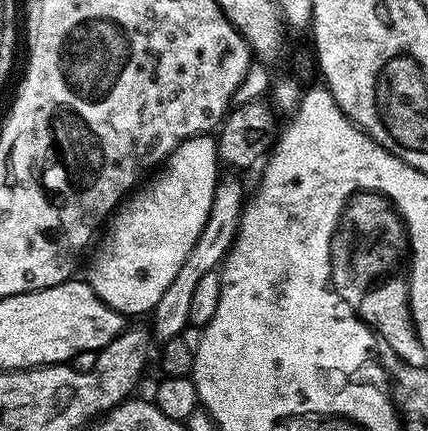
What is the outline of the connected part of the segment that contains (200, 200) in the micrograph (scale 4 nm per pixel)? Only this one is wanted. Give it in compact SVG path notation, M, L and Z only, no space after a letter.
M195 135L186 139L142 186L116 207L102 232L99 252L85 274L93 293L97 293L105 305L124 317L146 316L155 310L157 301L161 301L165 289L172 284L173 277L177 277L181 265L185 265L193 245L197 245L205 221L209 221L215 183L220 174L216 136Z

